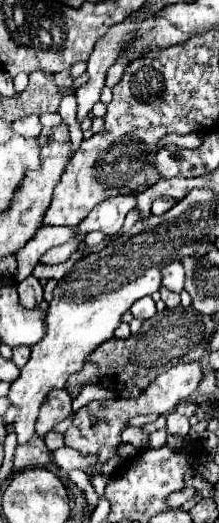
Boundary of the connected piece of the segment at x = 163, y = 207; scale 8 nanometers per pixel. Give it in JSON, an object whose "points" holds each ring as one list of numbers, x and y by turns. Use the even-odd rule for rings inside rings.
{"points":[[158,197,154,203,152,203,152,215,162,215,166,213,168,209,172,209,176,205,176,199,172,197]]}

